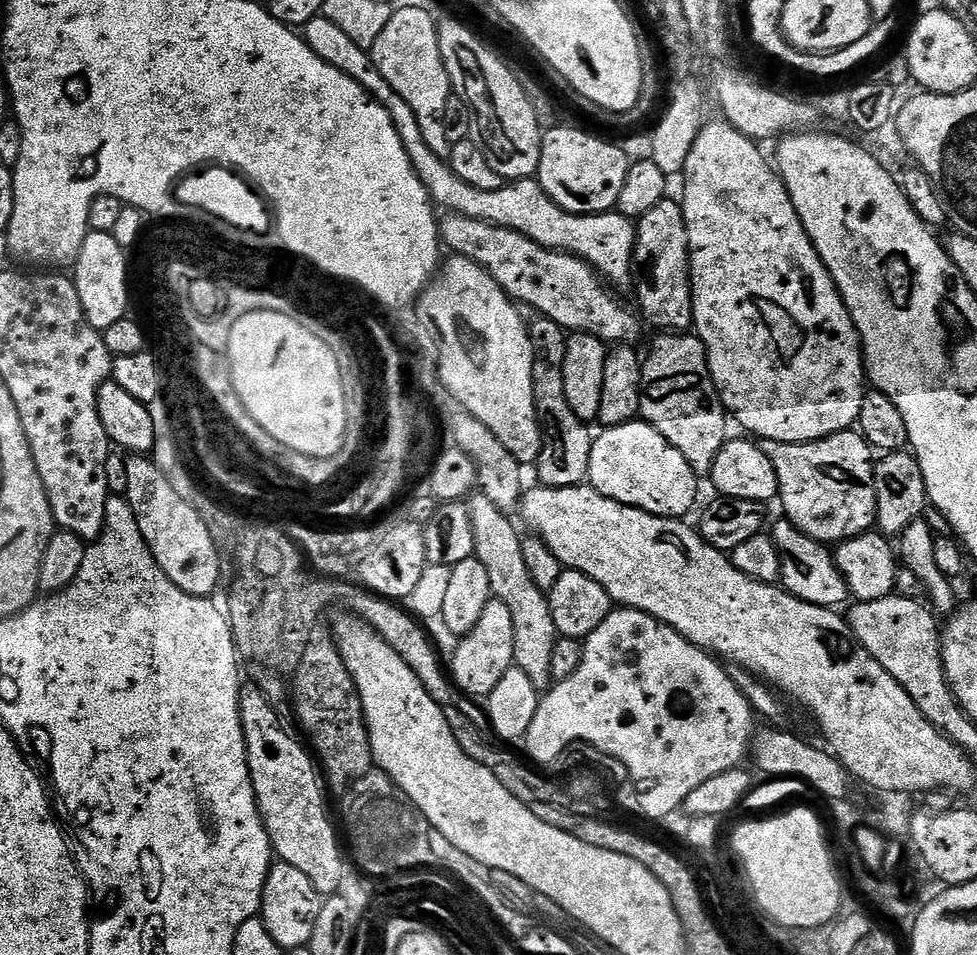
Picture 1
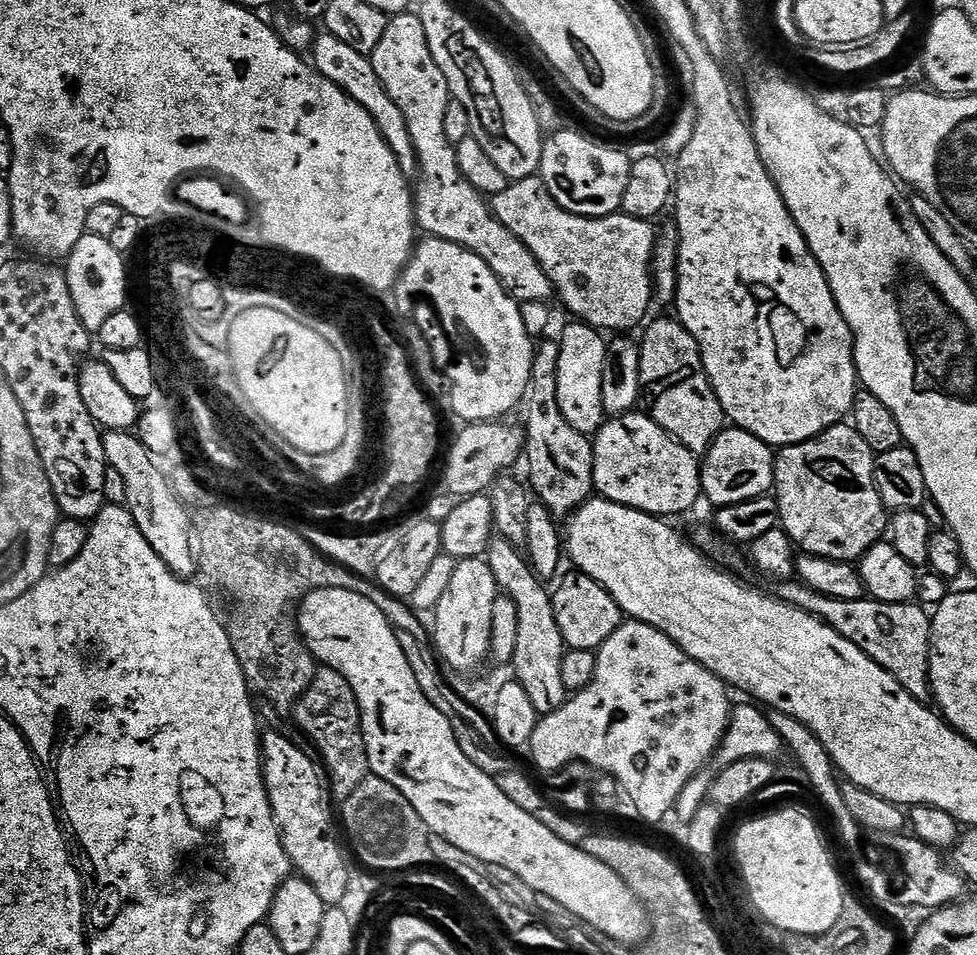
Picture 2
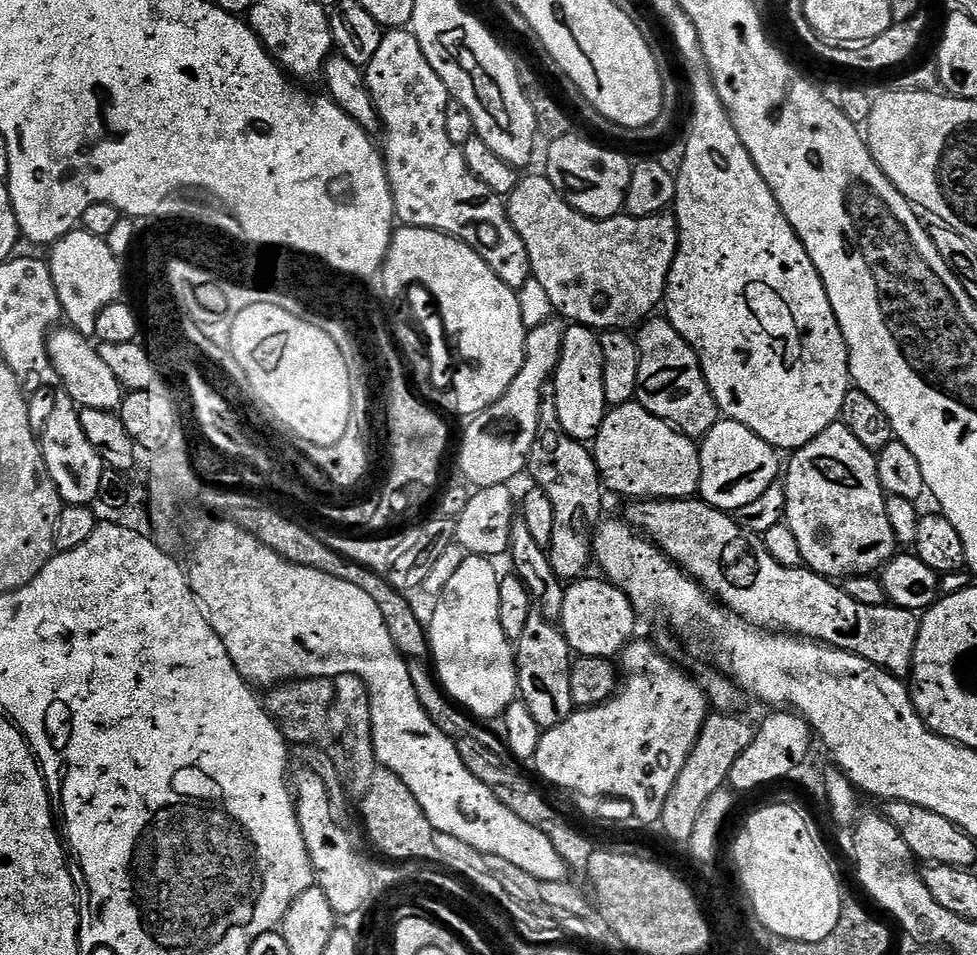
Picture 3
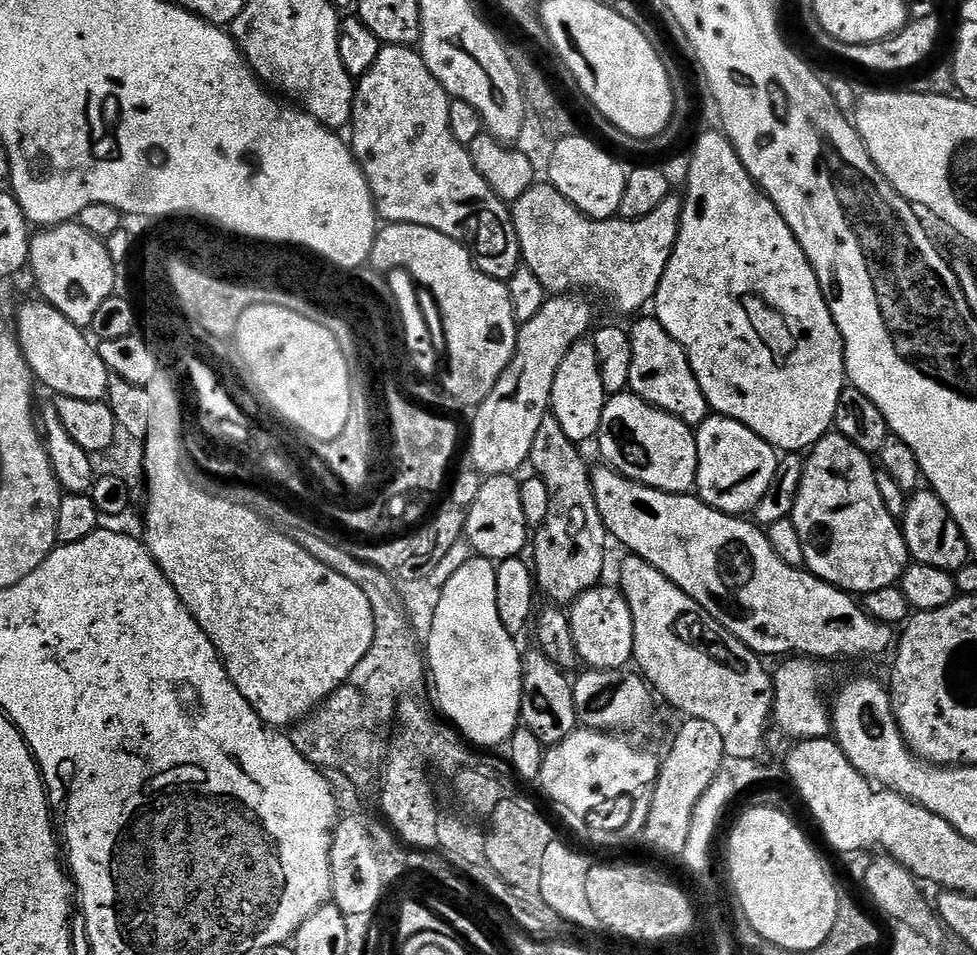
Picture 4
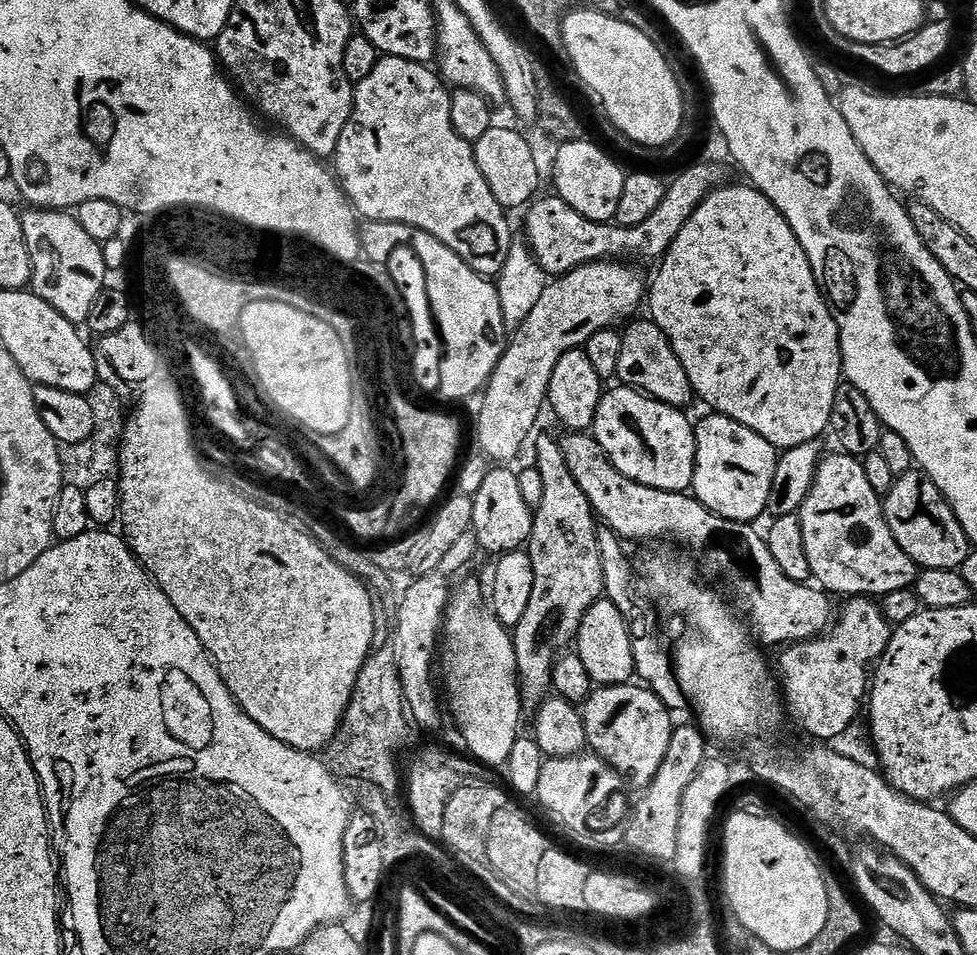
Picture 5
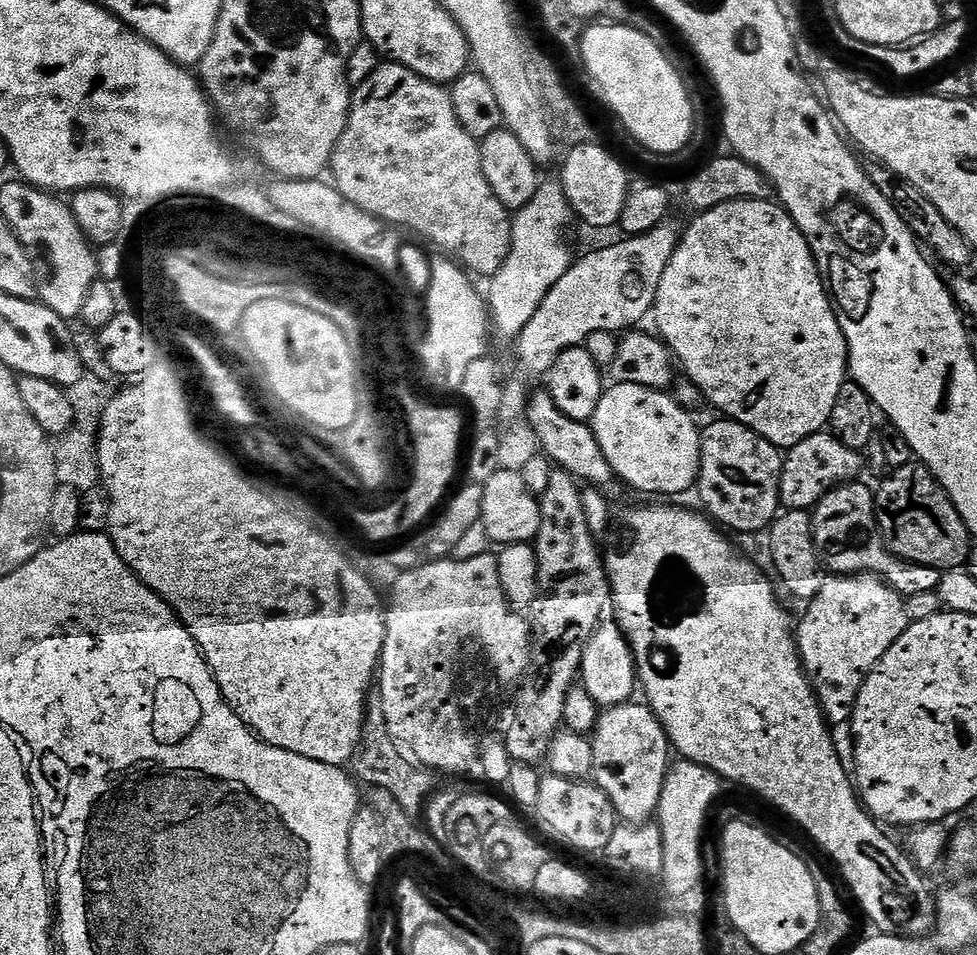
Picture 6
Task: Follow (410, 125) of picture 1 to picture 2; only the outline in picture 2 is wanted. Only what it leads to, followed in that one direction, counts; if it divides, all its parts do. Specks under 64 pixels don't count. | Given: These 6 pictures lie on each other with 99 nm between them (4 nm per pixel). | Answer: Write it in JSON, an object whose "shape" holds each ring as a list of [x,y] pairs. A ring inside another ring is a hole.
{"shape":[[[325,31],[313,40],[310,60],[316,71],[330,78],[334,86],[350,94],[350,98],[354,98],[354,102],[358,102],[358,106],[362,106],[362,110],[366,110],[366,114],[374,118],[374,126],[378,126],[378,134],[382,134],[386,146],[390,146],[400,169],[405,176],[415,177],[418,172],[416,151],[414,142],[410,142],[410,130],[406,126],[406,118],[402,118],[402,110],[398,110],[394,98],[386,94],[386,86],[382,86],[382,78],[378,78],[378,73],[374,70],[372,57],[358,54],[358,50],[353,50],[349,44],[342,42],[339,38],[334,38],[334,34]],[[539,175],[511,181],[508,188],[502,190],[502,194],[491,197],[490,207],[498,222],[502,222],[502,226],[506,226],[506,230],[510,230],[510,234],[520,239],[530,254],[538,258],[542,270],[546,270],[546,278],[550,278],[553,293],[558,300],[560,296],[561,302],[576,315],[573,317],[577,321],[605,333],[612,332],[608,334],[628,334],[633,331],[631,328],[639,329],[649,319],[648,307],[653,307],[654,304],[652,251],[658,235],[657,225],[653,221],[630,218],[623,214],[579,216],[567,212],[558,206],[558,202],[554,202]]]}

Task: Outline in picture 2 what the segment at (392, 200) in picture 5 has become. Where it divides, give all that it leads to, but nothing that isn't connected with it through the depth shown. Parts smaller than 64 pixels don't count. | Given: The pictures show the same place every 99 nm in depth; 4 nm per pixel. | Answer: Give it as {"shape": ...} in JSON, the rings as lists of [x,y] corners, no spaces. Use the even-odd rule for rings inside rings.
{"shape":[[[409,10],[391,17],[382,42],[374,46],[371,57],[378,78],[382,78],[382,86],[386,86],[386,94],[390,94],[398,110],[402,110],[402,118],[406,118],[410,130],[410,142],[414,142],[418,165],[418,179],[414,184],[417,229],[478,254],[478,258],[494,270],[500,285],[520,304],[551,301],[552,283],[538,258],[498,222],[486,197],[474,190],[474,186],[462,178],[462,170],[458,170],[456,149],[446,138],[444,125],[450,99],[448,83],[442,70],[438,70],[438,62],[434,62],[434,54],[430,54],[430,42],[426,42],[426,29],[419,15]]]}

